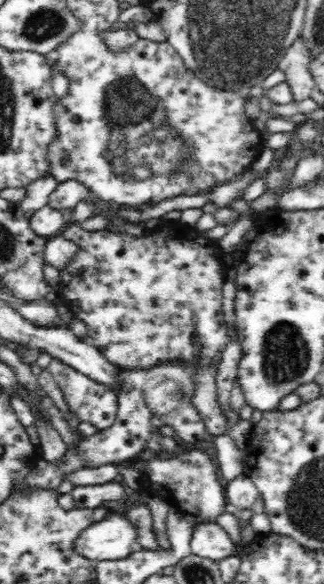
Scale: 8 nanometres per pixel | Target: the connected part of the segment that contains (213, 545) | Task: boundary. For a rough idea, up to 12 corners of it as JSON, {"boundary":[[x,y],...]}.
{"boundary":[[210,522],[193,527],[192,553],[218,561],[235,544]]}

